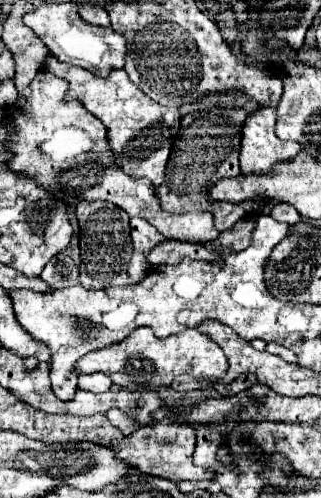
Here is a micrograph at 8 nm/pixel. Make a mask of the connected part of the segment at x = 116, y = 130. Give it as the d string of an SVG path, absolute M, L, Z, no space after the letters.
M50 55L46 57L44 67L56 73L58 77L70 81L66 99L82 101L92 115L104 121L108 129L110 147L114 149L114 155L118 157L118 167L126 173L132 173L132 177L148 177L154 183L154 187L158 187L164 181L170 149L180 129L180 111L176 107L160 105L152 101L148 95L144 95L128 79L124 69L114 71L108 77L98 77L82 67L72 67L72 65L68 67L66 63L54 61L54 57Z

